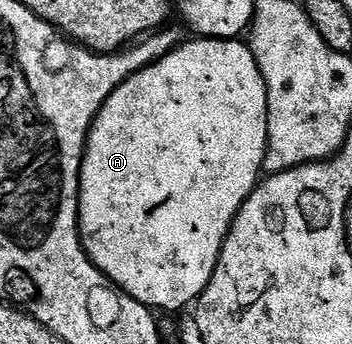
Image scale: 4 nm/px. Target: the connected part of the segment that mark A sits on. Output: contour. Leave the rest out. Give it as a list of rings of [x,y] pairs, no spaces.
[[[203,37],[193,38],[193,43],[181,42],[166,57],[162,57],[156,63],[151,63],[146,69],[131,75],[102,105],[102,109],[96,114],[96,119],[92,122],[92,129],[88,132],[88,145],[84,148],[84,164],[80,166],[80,240],[84,242],[84,251],[92,258],[92,263],[115,287],[121,287],[127,295],[134,297],[142,306],[160,311],[180,311],[183,307],[191,308],[196,300],[206,289],[210,277],[214,273],[216,263],[220,259],[220,251],[224,248],[224,239],[232,227],[232,222],[236,220],[236,215],[240,211],[240,206],[250,197],[250,193],[261,182],[264,171],[264,158],[268,152],[268,90],[264,84],[262,73],[258,69],[258,61],[254,57],[251,46],[240,39],[205,39]]]

